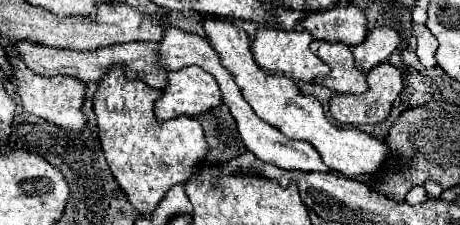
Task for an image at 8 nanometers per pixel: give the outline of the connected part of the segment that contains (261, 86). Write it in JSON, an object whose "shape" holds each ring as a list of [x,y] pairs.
{"shape":[[[205,20],[205,32],[209,44],[219,52],[221,64],[227,70],[231,70],[245,100],[251,104],[251,108],[261,120],[269,122],[271,126],[277,126],[287,138],[311,142],[315,150],[321,154],[323,162],[331,170],[347,178],[357,178],[363,174],[377,176],[387,166],[391,150],[383,140],[377,140],[371,134],[361,132],[357,128],[337,128],[325,118],[323,108],[315,96],[303,96],[291,78],[281,78],[279,74],[269,74],[263,68],[259,68],[249,50],[249,36],[241,26],[235,26],[231,22]]]}

